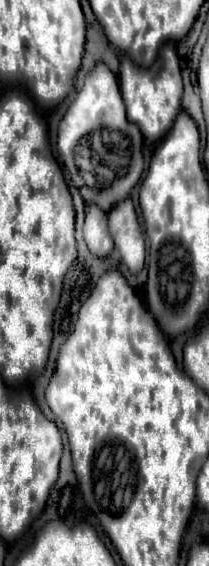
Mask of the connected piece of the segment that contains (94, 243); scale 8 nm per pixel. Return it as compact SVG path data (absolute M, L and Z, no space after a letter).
M87 208L83 236L87 242L87 248L97 258L107 258L113 252L113 238L107 230L107 214L101 212L101 208Z

